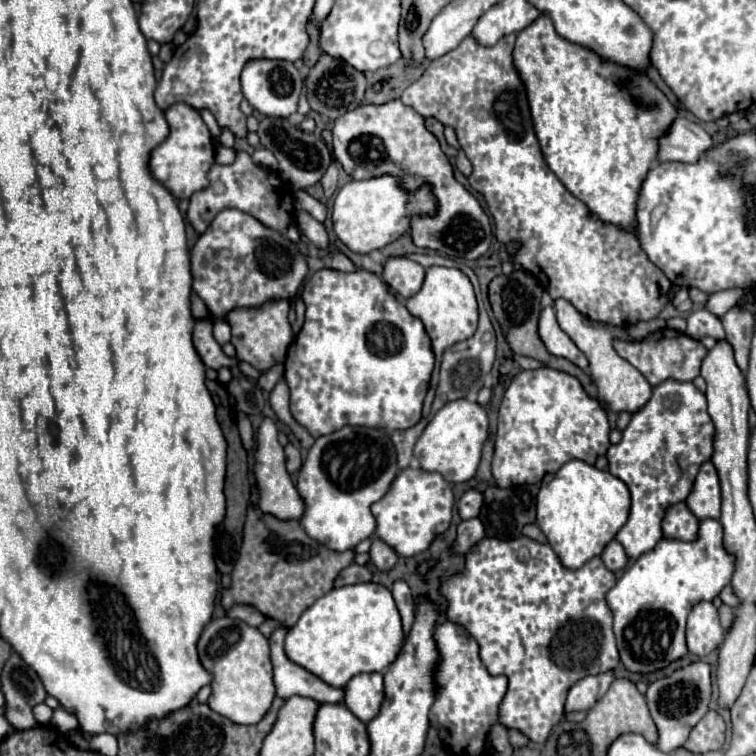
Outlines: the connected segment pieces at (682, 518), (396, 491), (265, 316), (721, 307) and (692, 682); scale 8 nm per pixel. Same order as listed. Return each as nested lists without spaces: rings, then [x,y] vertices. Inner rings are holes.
[[[685,500],[671,504],[663,516],[661,528],[663,528],[663,538],[675,538],[675,540],[685,540],[685,542],[693,542],[697,540],[697,532],[699,532],[699,518],[693,516],[693,512],[689,512]]]
[[[403,468],[397,472],[389,492],[371,506],[377,520],[375,536],[397,552],[397,556],[411,558],[425,552],[435,536],[443,534],[451,524],[453,490],[439,472],[425,472],[421,468]]]
[[[269,300],[259,308],[233,308],[225,320],[231,326],[231,344],[237,350],[237,358],[267,372],[273,364],[283,362],[289,344],[293,342],[293,330],[287,320],[289,302]]]
[[[729,288],[723,292],[715,292],[715,294],[711,294],[711,298],[707,302],[707,310],[711,310],[715,316],[723,318],[723,314],[749,292],[751,292],[751,288]]]
[[[695,662],[695,664],[689,664],[681,670],[675,670],[671,676],[659,678],[653,684],[649,684],[649,690],[647,690],[645,696],[647,696],[647,704],[649,704],[649,712],[653,716],[653,722],[657,726],[657,734],[659,734],[655,746],[661,752],[677,750],[685,744],[693,726],[709,710],[711,666],[705,664],[705,662]]]

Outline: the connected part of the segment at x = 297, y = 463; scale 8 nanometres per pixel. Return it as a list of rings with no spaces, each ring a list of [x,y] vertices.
[[[293,444],[285,446],[285,456],[287,456],[287,472],[295,472],[301,468],[301,454]]]

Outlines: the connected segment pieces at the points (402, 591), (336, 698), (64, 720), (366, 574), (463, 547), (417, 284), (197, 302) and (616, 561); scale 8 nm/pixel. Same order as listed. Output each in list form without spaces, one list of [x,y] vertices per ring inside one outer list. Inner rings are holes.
[[[397,580],[391,588],[391,594],[395,598],[395,604],[397,604],[397,610],[401,612],[401,620],[403,620],[403,632],[407,636],[407,632],[411,630],[413,626],[413,598],[411,598],[411,590],[409,586],[403,582],[403,580]]]
[[[275,628],[269,636],[273,682],[275,682],[277,696],[287,700],[287,698],[297,694],[297,696],[313,698],[319,704],[323,704],[323,702],[329,702],[329,704],[343,702],[343,690],[341,688],[333,688],[333,686],[325,684],[323,680],[319,680],[317,676],[313,676],[311,672],[297,666],[295,662],[291,662],[285,656],[285,650],[283,650],[285,634],[287,634],[285,628]]]
[[[57,706],[57,708],[53,710],[51,724],[53,724],[59,732],[69,732],[69,730],[77,730],[77,728],[79,728],[79,722],[77,722],[75,714],[69,712],[69,710],[65,710],[63,706]]]
[[[351,564],[339,572],[339,576],[335,580],[335,588],[347,586],[347,584],[357,584],[357,582],[371,582],[371,570],[367,566]]]
[[[479,518],[463,520],[457,528],[457,540],[455,540],[453,548],[459,554],[467,554],[471,550],[471,546],[475,546],[483,536],[485,536],[485,532],[483,532],[483,524],[479,522]]]
[[[389,258],[383,270],[383,282],[391,286],[401,298],[411,298],[421,290],[425,268],[409,258]]]
[[[193,292],[191,294],[191,314],[193,314],[193,318],[195,320],[201,320],[201,318],[211,318],[211,314],[209,314],[209,310],[205,308],[205,302]]]
[[[611,540],[605,550],[601,552],[601,560],[603,564],[611,570],[611,572],[617,572],[617,570],[623,570],[627,566],[627,554],[623,550],[623,546],[617,542],[617,540]]]

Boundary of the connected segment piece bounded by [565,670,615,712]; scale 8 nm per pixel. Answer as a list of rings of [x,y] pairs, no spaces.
[[[609,670],[609,672],[601,672],[597,676],[585,676],[585,678],[577,680],[577,684],[567,694],[565,710],[567,712],[589,710],[607,692],[613,678],[615,678],[613,670]]]

